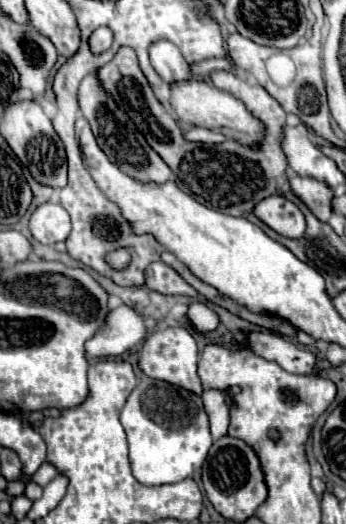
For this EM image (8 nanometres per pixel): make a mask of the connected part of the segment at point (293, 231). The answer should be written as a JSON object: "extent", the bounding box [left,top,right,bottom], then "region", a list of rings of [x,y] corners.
{"extent":[255,196,305,238],"region":[[[269,196],[257,204],[255,214],[277,234],[287,238],[301,238],[305,232],[305,218],[301,210],[283,196]]]}

